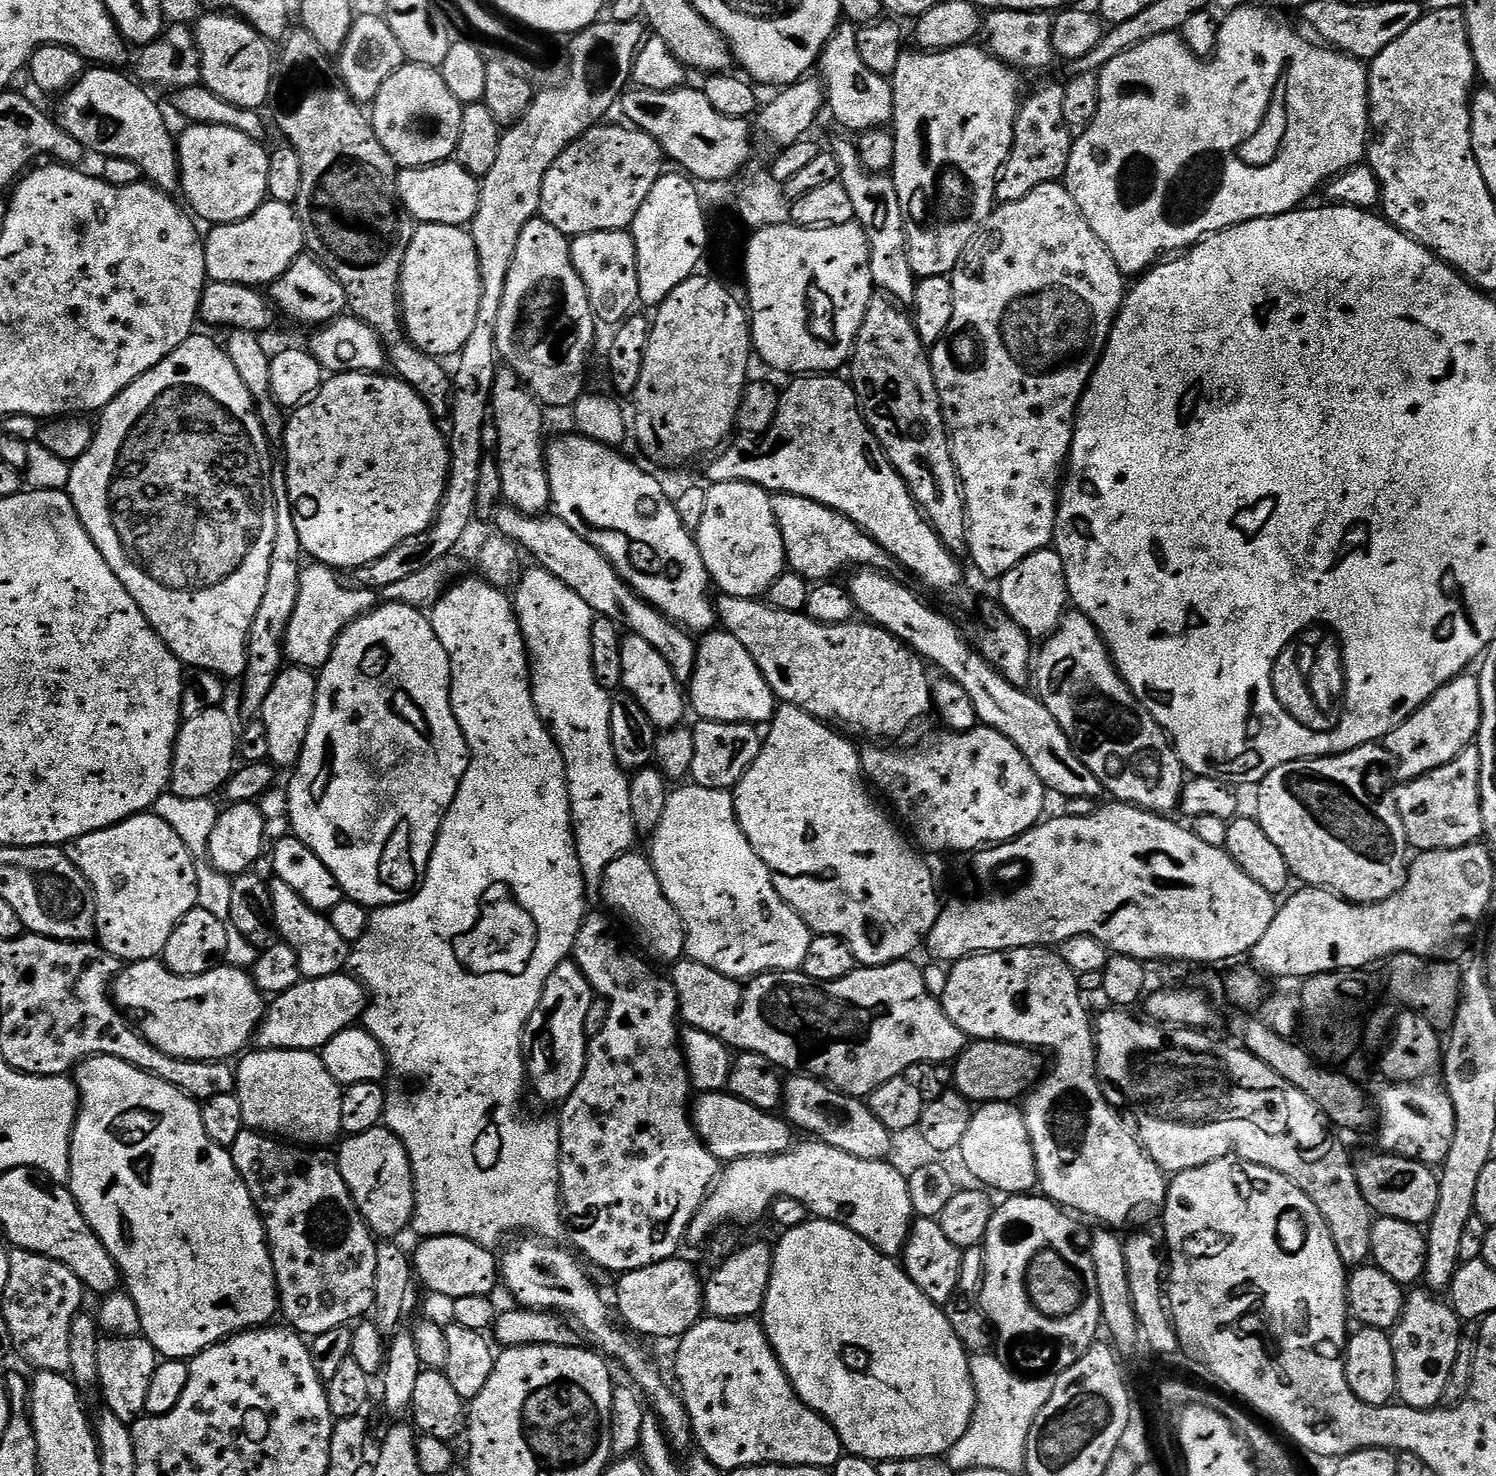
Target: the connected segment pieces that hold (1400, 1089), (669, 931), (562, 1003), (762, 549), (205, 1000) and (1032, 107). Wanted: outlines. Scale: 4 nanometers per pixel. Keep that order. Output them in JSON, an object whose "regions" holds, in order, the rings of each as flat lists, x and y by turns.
{"regions":[[[1392,1082,1380,1092,1378,1129,1385,1153,1421,1160,1429,1166,1443,1165,1456,1129,1454,1106,1439,1083]],[[638,852,624,853,607,867,600,892,613,909,610,910,630,922,645,955,655,963,664,962,670,966,685,955,685,926,681,915,665,894,651,859,645,853]],[[575,959,562,961,550,974,540,1004,524,1029,526,1080,530,1092,544,1104,563,1105,584,1073,588,1061,589,1036,586,1020,594,999,592,986]],[[733,480,712,484,706,494,706,511,702,517,702,526,694,529,694,539,702,562,708,571,709,581,715,587,717,584,723,595,737,596,747,600,763,597,767,593,768,587,786,571,784,543,772,509,772,496,756,484,734,482]],[[159,959,129,963,115,977,114,999,153,1046,179,1060,239,1057,253,1043,266,1013,265,993,245,969,217,966,206,974,179,976]],[[1058,82,1038,89,1033,96,1023,97,1016,116,1012,149,996,182,996,199,1000,204,1018,202,1018,198,1026,198,1026,194,1038,190,1038,186,1065,179,1074,134,1066,126,1066,118,1062,118,1063,93,1064,84]]]}

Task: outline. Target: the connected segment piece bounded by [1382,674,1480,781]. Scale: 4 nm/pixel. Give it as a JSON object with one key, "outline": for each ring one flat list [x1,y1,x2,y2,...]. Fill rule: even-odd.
{"outline":[[1461,674,1446,686,1439,688,1406,722,1402,722,1392,733,1385,736,1382,746,1392,756,1394,772,1401,781,1413,780,1438,766,1446,766,1463,748,1475,741,1480,731,1480,681,1475,675]]}

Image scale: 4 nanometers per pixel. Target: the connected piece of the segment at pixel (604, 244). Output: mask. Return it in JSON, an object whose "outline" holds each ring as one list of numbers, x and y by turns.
{"outline":[[598,230,571,241,574,270,588,291,592,312,601,325,619,326,637,311,639,298,638,254,631,231]]}

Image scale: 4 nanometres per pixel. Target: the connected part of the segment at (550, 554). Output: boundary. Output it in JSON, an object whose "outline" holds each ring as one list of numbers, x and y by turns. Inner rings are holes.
{"outline":[[511,506,505,507,505,509,505,512,497,511,494,516,496,518,495,531,499,535,507,537,519,545,528,556,532,555,536,559,533,561,550,574,554,574,554,578,562,578,562,582,566,582,566,586,570,586,570,590,574,590,574,594,578,594,582,598,582,602,586,602,586,606,590,606,597,617,607,618,625,629,628,627,627,631,631,635,646,638,646,642,650,642,650,646,654,646,654,650,658,650,658,654,662,654,662,658,666,658,666,666,670,666,670,670,674,670,676,680,691,681,696,661,697,641,681,625,675,624,674,621,661,614,653,604,647,604,640,596,636,595,632,591,632,587,618,574,616,567,597,548,590,546,590,542,586,542,586,538,582,538,574,530,570,530,570,526,566,526,566,522,562,522,552,514,545,514,541,517,528,516,525,512,520,512]]}

